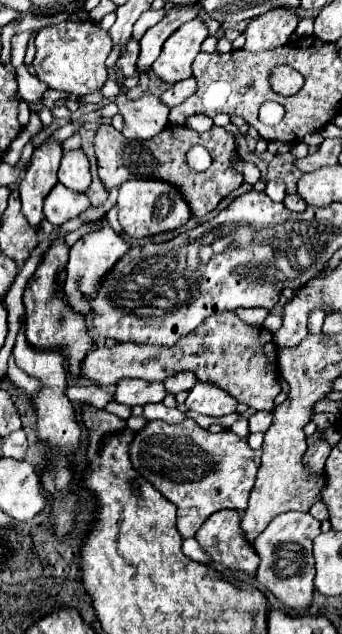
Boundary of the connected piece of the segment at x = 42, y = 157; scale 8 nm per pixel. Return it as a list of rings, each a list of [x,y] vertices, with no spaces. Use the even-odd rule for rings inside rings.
[[[44,142],[34,150],[32,162],[18,186],[22,200],[22,214],[26,216],[28,224],[34,230],[40,230],[44,222],[42,202],[58,182],[56,172],[60,166],[60,158],[62,158],[60,144]]]

